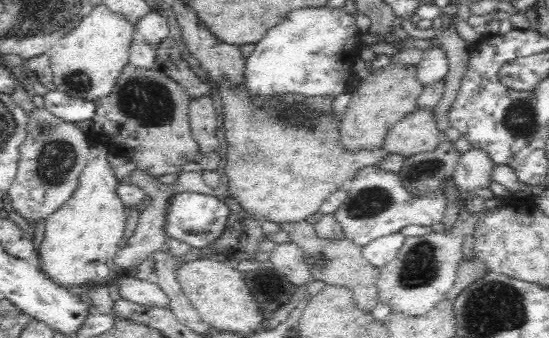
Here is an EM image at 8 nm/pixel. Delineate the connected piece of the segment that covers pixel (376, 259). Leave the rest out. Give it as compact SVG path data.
M400 232L392 233L388 236L369 240L364 246L361 246L361 253L368 264L372 264L374 268L381 272L388 262L397 258L403 242L404 236Z

